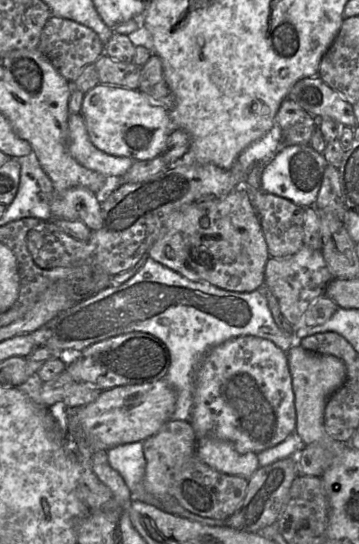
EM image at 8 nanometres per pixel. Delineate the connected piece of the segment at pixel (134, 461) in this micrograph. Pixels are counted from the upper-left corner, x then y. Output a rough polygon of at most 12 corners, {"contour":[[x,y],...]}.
{"contour":[[143,442],[107,450],[133,496],[145,474]]}

